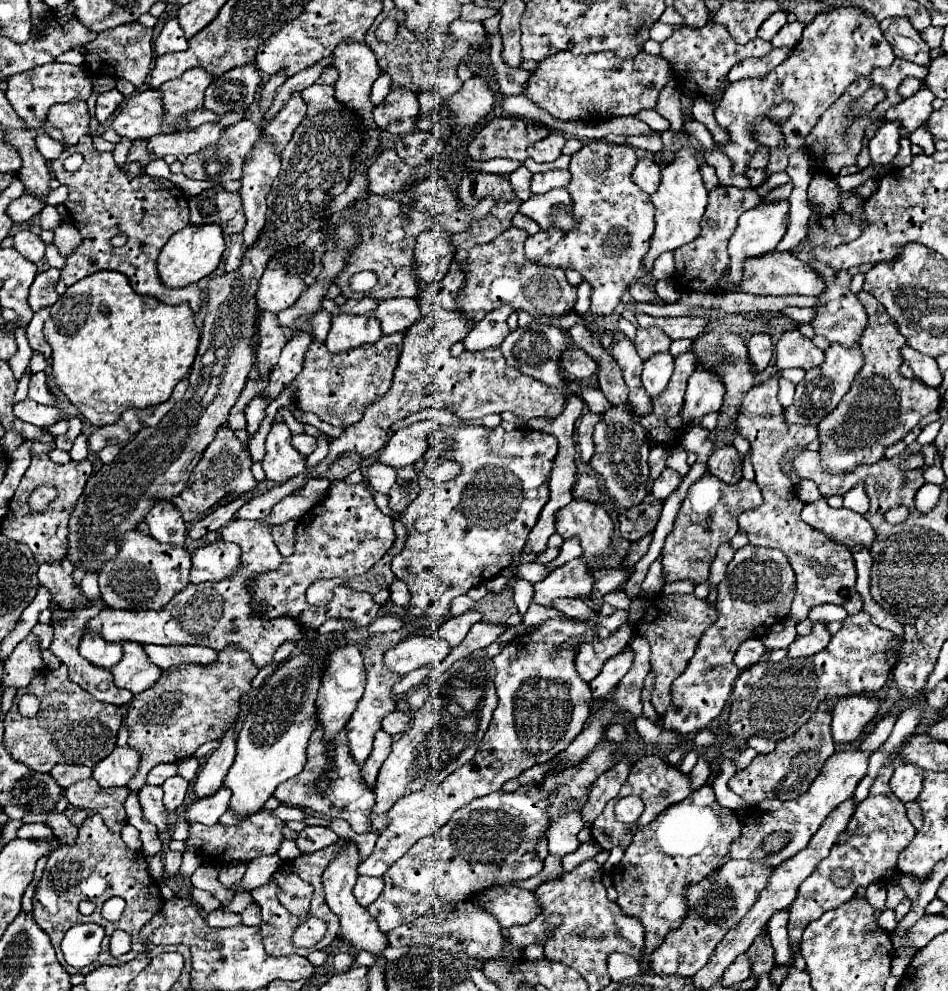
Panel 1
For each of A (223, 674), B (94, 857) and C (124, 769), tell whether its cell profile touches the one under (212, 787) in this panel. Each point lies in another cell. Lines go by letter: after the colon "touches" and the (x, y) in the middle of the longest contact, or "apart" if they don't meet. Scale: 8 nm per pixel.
A: touches (226, 731)
B: apart
C: apart

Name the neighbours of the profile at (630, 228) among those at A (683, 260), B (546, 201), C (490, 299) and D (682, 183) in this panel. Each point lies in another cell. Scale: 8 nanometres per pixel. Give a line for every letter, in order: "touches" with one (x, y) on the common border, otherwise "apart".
A: apart
B: touches (571, 214)
C: touches (539, 264)
D: touches (653, 229)

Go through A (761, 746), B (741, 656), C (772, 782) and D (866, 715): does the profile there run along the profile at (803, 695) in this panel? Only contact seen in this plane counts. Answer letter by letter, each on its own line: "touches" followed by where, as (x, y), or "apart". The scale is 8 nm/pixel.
A: touches (761, 738)
B: touches (753, 664)
C: touches (803, 724)
D: touches (857, 694)

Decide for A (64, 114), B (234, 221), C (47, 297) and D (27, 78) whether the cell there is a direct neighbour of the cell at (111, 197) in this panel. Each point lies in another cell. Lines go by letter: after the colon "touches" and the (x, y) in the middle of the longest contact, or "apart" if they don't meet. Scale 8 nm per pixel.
A: touches (77, 142)
B: touches (189, 211)
C: touches (57, 282)
D: touches (59, 155)

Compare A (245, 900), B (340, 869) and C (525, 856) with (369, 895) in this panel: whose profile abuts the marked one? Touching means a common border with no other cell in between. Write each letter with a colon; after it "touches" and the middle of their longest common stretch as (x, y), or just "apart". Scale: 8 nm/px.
A: apart
B: touches (355, 896)
C: touches (378, 895)

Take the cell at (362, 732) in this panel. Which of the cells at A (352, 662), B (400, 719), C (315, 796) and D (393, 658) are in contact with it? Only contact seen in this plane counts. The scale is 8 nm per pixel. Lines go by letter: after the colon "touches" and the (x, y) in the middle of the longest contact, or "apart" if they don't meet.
A: touches (364, 686)
B: touches (386, 715)
C: touches (349, 748)
D: touches (394, 647)

